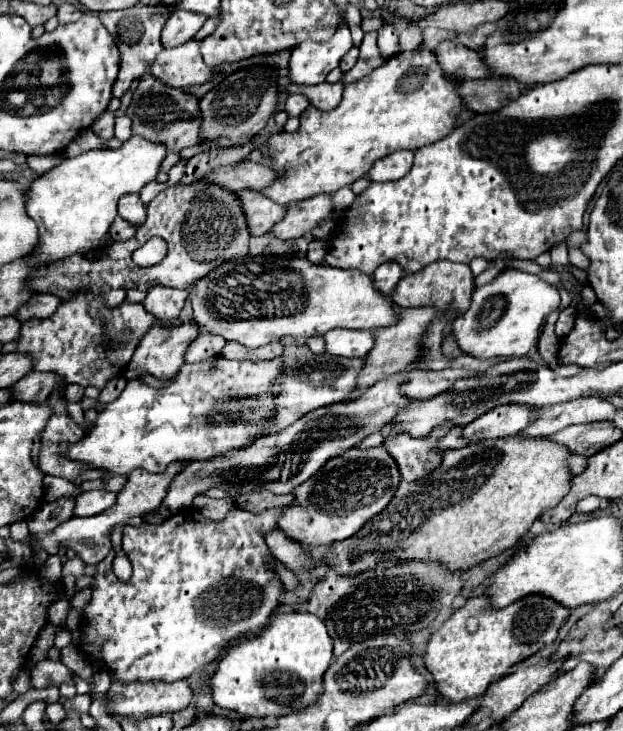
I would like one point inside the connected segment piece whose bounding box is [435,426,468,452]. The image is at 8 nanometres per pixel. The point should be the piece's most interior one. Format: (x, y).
(453, 440)

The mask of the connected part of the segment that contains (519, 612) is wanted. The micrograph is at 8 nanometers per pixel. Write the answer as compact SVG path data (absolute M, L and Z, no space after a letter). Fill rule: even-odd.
M484 596L472 598L460 610L456 610L436 632L432 632L422 652L424 666L432 672L436 690L448 702L456 704L468 698L478 698L486 692L488 684L504 678L514 664L552 644L568 614L568 608L562 608L544 596L526 596L502 610L492 610ZM472 616L478 620L476 632L466 630L466 620Z

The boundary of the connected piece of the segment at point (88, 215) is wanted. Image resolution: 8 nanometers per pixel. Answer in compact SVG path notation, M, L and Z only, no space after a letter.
M132 136L128 142L124 142L118 150L90 150L86 154L80 154L76 158L64 158L60 164L56 164L52 170L38 176L30 188L26 190L26 212L38 226L38 244L28 256L28 262L32 266L50 264L62 258L68 258L72 254L88 252L100 246L102 238L106 236L114 216L118 200L124 194L140 192L140 188L152 180L156 180L156 174L160 172L162 158L166 156L166 148L160 144L152 144L144 138Z

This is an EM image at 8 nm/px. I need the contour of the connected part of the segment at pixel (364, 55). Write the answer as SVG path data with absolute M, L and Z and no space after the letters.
M366 32L364 40L360 44L360 58L358 58L356 66L348 74L344 74L344 84L350 84L350 82L356 82L356 80L364 78L366 74L376 70L384 62L386 60L384 60L384 56L380 54L380 50L376 46L376 32Z

